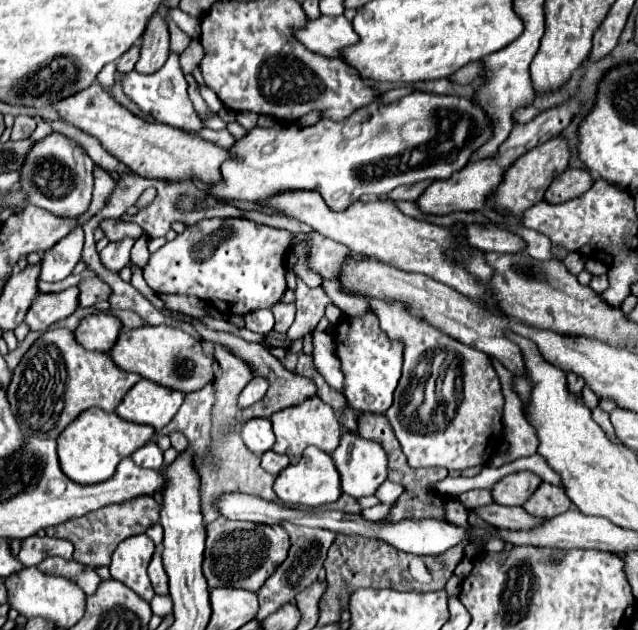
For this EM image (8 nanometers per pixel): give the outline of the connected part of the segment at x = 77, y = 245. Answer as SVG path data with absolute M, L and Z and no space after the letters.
M78 227L76 231L68 233L60 243L56 243L52 249L48 249L42 257L42 281L62 281L66 279L76 263L80 261L84 245L84 233Z

